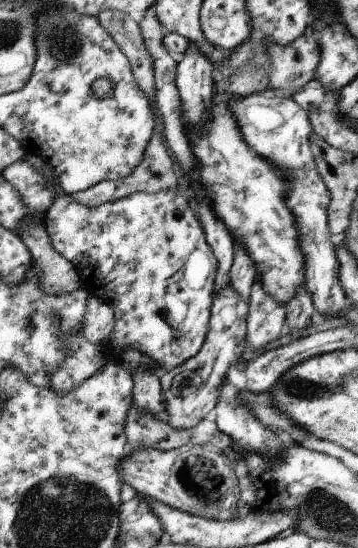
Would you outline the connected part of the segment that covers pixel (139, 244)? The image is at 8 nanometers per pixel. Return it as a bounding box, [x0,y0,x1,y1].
[46,186,218,372]

